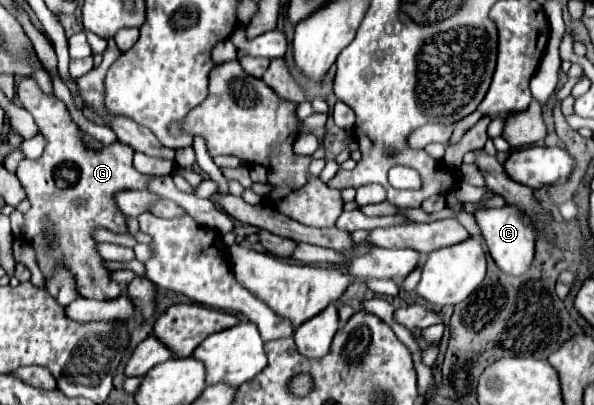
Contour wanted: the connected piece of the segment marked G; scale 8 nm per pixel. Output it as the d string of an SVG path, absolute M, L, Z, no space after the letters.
M32 77L22 79L18 85L18 101L20 105L34 117L34 123L38 127L38 135L46 139L46 147L42 157L38 159L22 159L16 177L20 179L22 187L26 189L28 199L32 199L32 209L24 213L24 239L34 247L36 251L36 261L40 271L44 273L46 279L50 279L58 267L64 267L72 273L76 281L76 291L84 299L98 299L98 301L112 301L122 295L122 287L114 281L110 281L110 273L104 269L104 261L96 253L96 241L92 239L92 229L96 227L106 227L114 233L126 233L126 223L124 215L116 209L114 205L114 193L120 189L146 189L148 175L138 173L132 167L132 155L134 151L130 145L114 143L110 147L104 147L102 151L86 151L82 141L80 141L80 129L66 117L66 107L60 99L56 97L46 97L40 89L38 83Z

